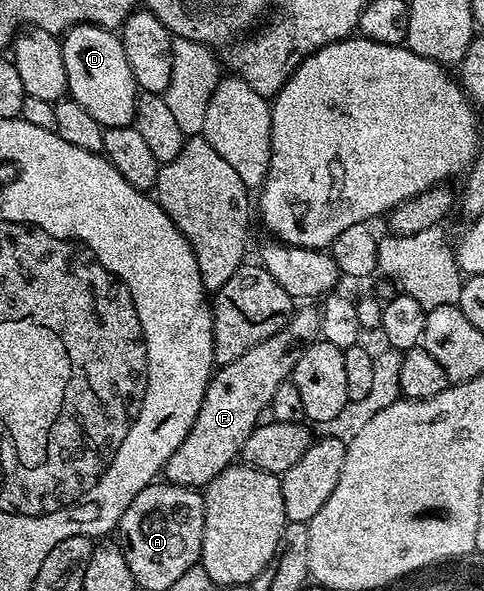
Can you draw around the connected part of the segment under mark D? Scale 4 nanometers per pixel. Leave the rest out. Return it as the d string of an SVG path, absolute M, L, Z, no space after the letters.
M87 22L74 26L60 38L64 52L64 72L68 72L66 85L69 97L82 105L102 127L129 126L135 121L138 85L124 56L124 44L113 30L93 26Z

